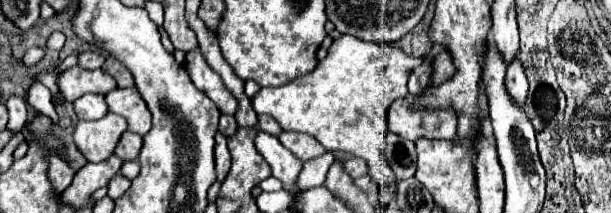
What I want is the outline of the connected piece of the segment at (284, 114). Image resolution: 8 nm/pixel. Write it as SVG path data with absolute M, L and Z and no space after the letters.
M341 35L331 43L327 57L319 61L311 73L301 75L299 79L293 79L281 87L263 87L251 99L251 105L257 115L271 115L283 131L299 131L313 135L329 151L345 151L365 159L369 165L371 181L375 181L379 187L391 187L397 179L383 155L387 135L387 111L395 99L407 95L407 79L419 63L421 59L405 55L399 47L387 43L367 43L353 35Z

